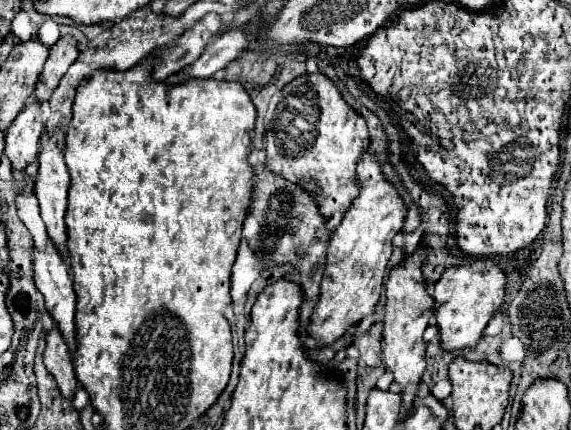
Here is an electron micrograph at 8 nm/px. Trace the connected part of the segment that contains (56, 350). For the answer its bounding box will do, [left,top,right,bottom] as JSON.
[43,328,79,400]

